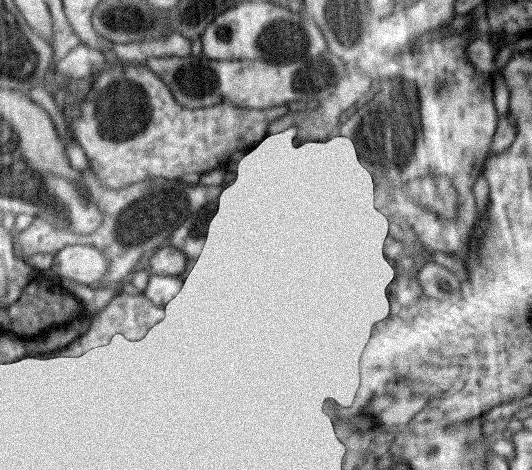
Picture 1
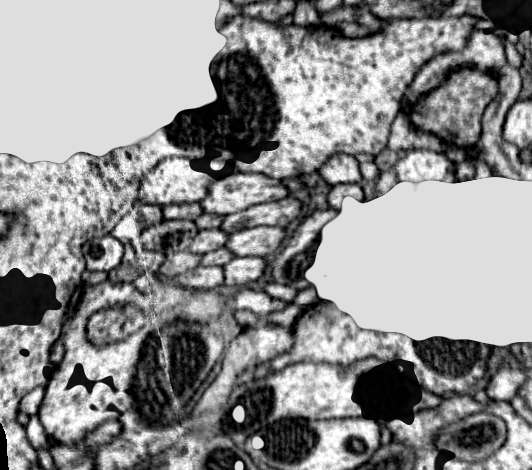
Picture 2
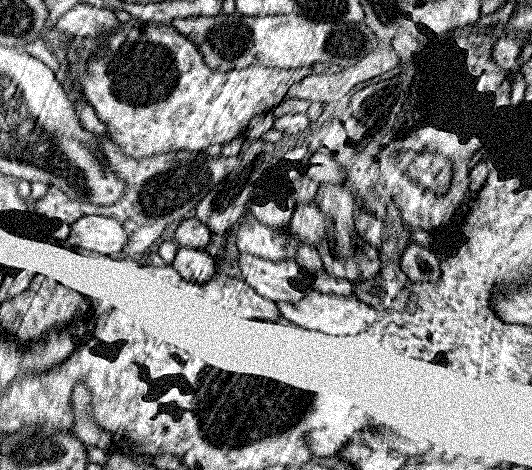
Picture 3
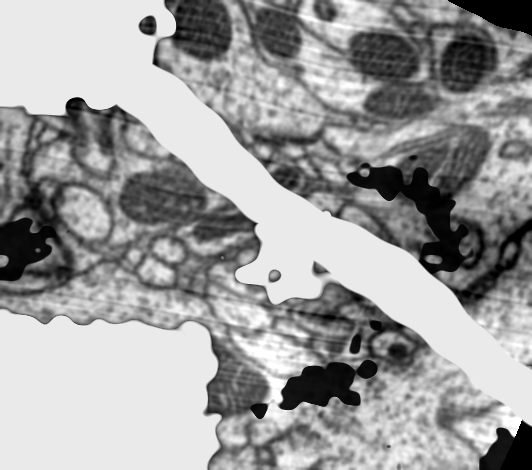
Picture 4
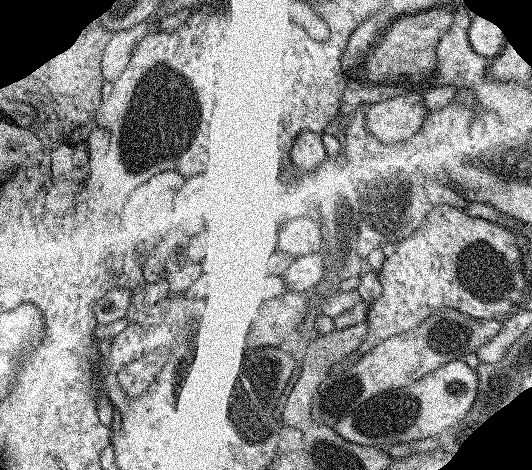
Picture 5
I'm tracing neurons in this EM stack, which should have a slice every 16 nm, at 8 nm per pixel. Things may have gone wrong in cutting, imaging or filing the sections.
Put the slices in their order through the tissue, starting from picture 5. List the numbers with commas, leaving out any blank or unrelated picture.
5, 3, 1, 4, 2

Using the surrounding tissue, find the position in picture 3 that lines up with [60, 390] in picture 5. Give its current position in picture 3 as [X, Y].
[499, 230]

